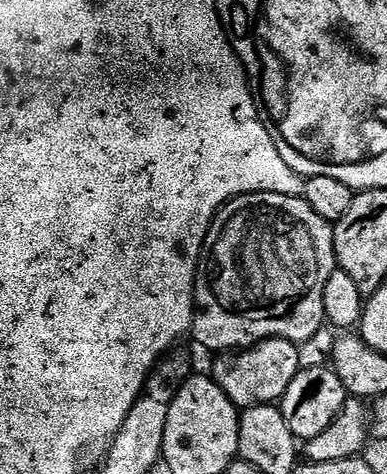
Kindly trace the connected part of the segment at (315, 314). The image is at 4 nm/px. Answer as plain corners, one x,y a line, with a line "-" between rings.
275,192
235,196
214,217
198,260
192,336
213,354
236,352
271,338
306,344
327,323
324,286
328,286
328,278
332,278
334,271
336,261
331,221
320,218
306,199

